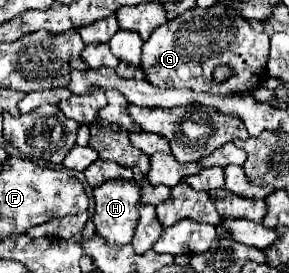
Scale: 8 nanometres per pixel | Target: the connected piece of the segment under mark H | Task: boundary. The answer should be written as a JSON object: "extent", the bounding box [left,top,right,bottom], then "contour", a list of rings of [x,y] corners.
{"extent":[95,180,141,248],"contour":[[[109,180],[97,188],[95,194],[95,230],[101,234],[109,246],[121,248],[131,244],[133,232],[137,228],[139,212],[137,204],[141,192],[133,180]]]}

